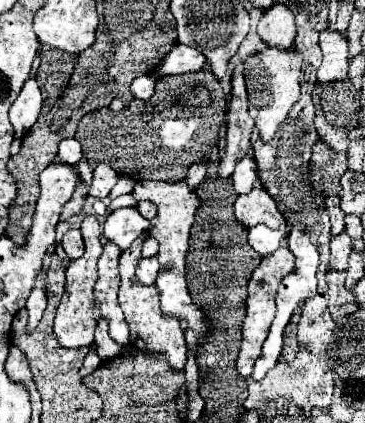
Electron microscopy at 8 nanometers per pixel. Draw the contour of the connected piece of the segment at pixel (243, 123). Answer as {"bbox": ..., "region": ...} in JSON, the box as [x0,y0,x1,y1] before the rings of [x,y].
{"bbox":[219,65,255,177],"region":[[[237,65],[233,69],[233,91],[227,111],[227,145],[219,161],[219,177],[231,177],[237,161],[241,161],[249,151],[249,137],[255,123],[247,111],[249,101],[247,101],[243,67]]]}

